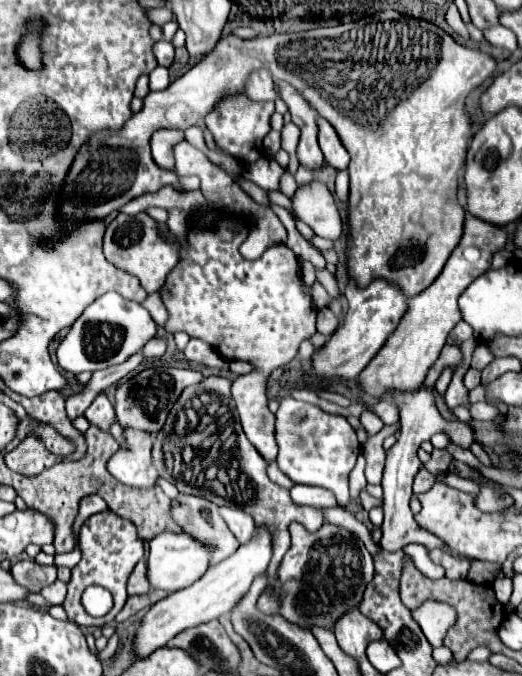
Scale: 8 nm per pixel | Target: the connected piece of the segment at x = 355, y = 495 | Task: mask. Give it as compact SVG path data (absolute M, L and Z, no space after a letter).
M359 456L359 460L357 460L357 464L355 464L353 472L350 472L349 474L350 497L355 501L359 499L361 488L365 488L365 486L367 486L367 480L365 480L363 470L365 470L365 458L363 458L363 456Z

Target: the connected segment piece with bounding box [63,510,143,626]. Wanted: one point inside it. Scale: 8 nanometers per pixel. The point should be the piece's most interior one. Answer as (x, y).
(111, 548)

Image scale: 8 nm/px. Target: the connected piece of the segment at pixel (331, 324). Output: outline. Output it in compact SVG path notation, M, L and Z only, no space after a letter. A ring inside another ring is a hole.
M329 307L318 310L316 328L317 332L330 336L337 329L339 319L332 313Z

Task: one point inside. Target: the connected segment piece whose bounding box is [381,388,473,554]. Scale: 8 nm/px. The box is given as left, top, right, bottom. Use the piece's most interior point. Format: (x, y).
(420, 420)

